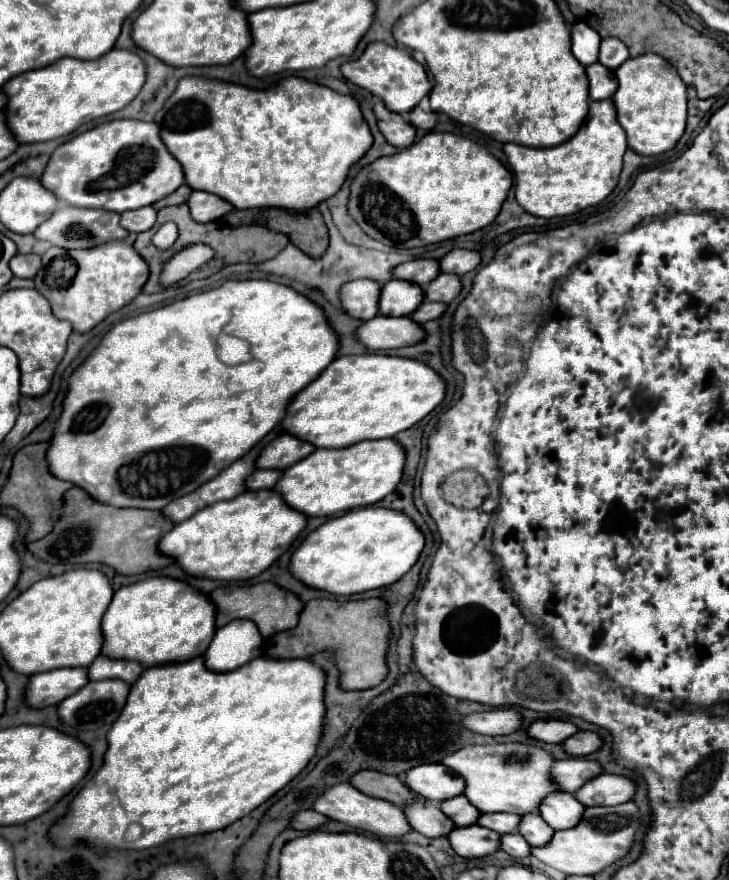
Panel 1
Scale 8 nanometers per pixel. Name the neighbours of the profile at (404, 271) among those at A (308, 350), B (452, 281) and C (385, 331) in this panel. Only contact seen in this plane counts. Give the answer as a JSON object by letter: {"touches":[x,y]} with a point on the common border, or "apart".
{"A":"apart","B":{"touches":[432,280]},"C":"apart"}

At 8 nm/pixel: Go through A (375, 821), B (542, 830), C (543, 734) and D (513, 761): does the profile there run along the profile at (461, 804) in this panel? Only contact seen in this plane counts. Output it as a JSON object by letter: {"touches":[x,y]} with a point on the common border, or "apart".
{"A":"apart","B":"apart","C":"apart","D":{"touches":[471,803]}}

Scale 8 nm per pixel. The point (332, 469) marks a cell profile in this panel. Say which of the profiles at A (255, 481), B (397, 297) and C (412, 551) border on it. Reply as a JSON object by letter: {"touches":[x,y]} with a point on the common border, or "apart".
{"A":{"touches":[278,480]},"B":"apart","C":{"touches":[353,509]}}

